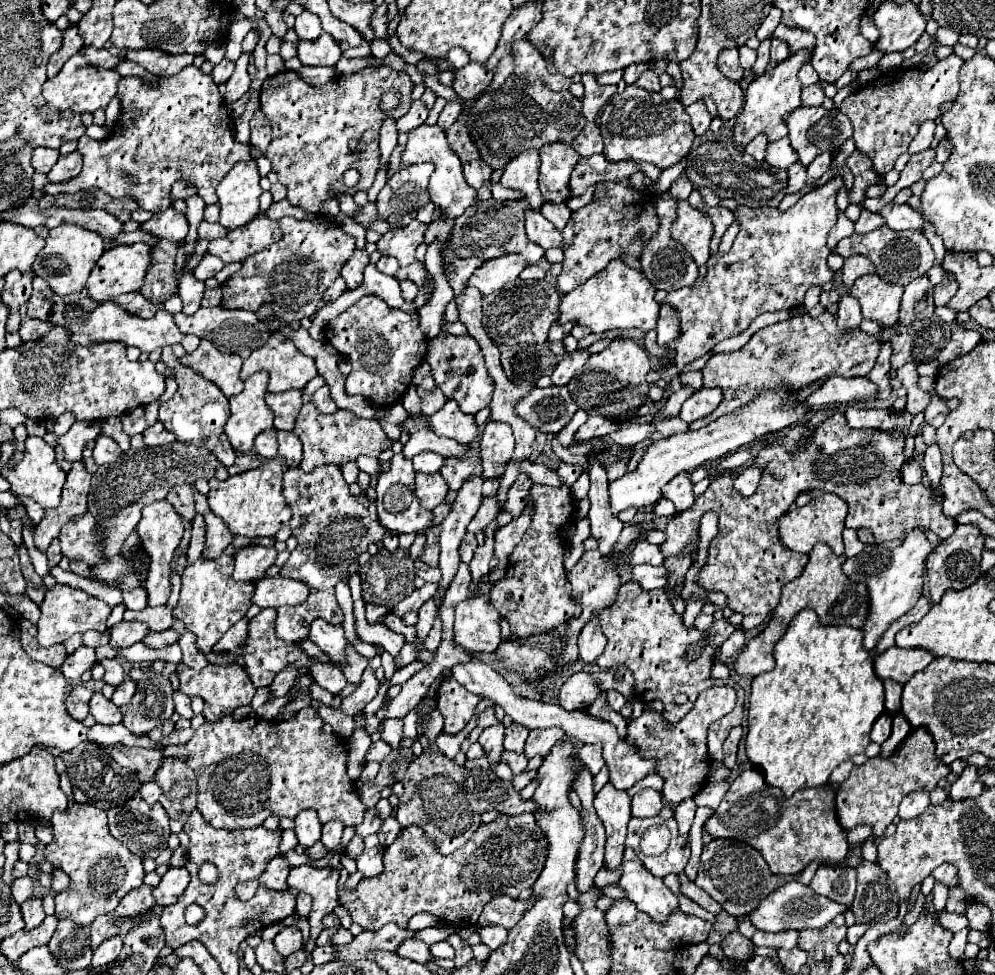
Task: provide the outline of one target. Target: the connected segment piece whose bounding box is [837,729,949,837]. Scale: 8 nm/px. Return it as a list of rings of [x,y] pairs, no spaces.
[[[925,729],[911,731],[893,757],[873,757],[863,765],[855,765],[849,779],[837,789],[837,817],[841,829],[849,835],[857,825],[869,825],[873,829],[873,837],[881,837],[885,827],[889,827],[895,819],[903,797],[913,791],[933,791],[947,773],[949,767],[941,765],[941,761],[933,755],[933,739],[929,733],[925,733]]]

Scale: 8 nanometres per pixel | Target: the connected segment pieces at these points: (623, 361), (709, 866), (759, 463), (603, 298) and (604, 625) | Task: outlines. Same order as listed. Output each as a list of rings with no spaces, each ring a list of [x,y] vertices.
[[[615,339],[607,349],[591,355],[583,365],[581,375],[575,375],[567,387],[579,409],[587,411],[589,415],[607,417],[623,427],[629,421],[643,419],[657,411],[657,403],[647,395],[649,383],[645,381],[645,375],[649,373],[649,369],[651,365],[647,351],[639,343],[631,339]]]
[[[713,839],[703,847],[695,885],[701,887],[705,893],[709,893],[717,903],[721,903],[729,915],[739,917],[757,909],[757,905],[767,895],[771,895],[775,889],[779,889],[789,881],[799,881],[803,885],[809,885],[817,867],[819,865],[807,865],[801,873],[795,875],[775,875],[769,871],[765,859],[751,845],[741,841],[731,841],[731,839]]]
[[[835,413],[833,417],[829,417],[825,423],[815,427],[811,431],[811,435],[801,443],[805,431],[807,431],[807,423],[793,425],[791,429],[787,429],[785,437],[781,437],[775,443],[769,443],[769,445],[759,449],[751,467],[757,467],[763,473],[761,473],[761,481],[759,481],[757,491],[749,497],[739,495],[731,487],[733,481],[739,477],[737,471],[727,471],[725,475],[715,475],[715,479],[711,481],[707,491],[695,499],[691,509],[675,513],[669,519],[669,523],[665,527],[667,539],[659,545],[663,557],[671,557],[671,555],[679,555],[683,551],[689,551],[691,561],[695,565],[697,563],[697,553],[699,553],[699,521],[701,521],[703,513],[713,511],[719,519],[719,533],[713,537],[713,541],[709,545],[709,551],[707,551],[705,565],[697,573],[697,585],[703,587],[705,591],[721,591],[723,595],[727,595],[729,607],[733,611],[739,611],[745,617],[743,629],[757,627],[757,621],[763,623],[765,617],[777,607],[779,597],[781,597],[781,587],[791,583],[791,579],[797,579],[801,575],[803,567],[807,565],[807,555],[785,549],[779,541],[779,535],[777,535],[779,517],[791,507],[791,503],[795,501],[795,497],[799,493],[805,493],[805,491],[835,493],[837,497],[841,497],[849,505],[845,525],[853,527],[853,529],[871,529],[871,533],[875,537],[875,543],[897,539],[901,531],[911,531],[915,527],[931,529],[939,537],[949,537],[955,529],[955,523],[949,521],[941,513],[941,503],[937,503],[937,505],[931,503],[927,485],[911,487],[911,485],[903,483],[903,479],[901,479],[903,439],[895,439],[887,431],[879,431],[879,429],[851,429],[847,425],[843,413]]]
[[[613,259],[601,273],[575,287],[571,293],[563,295],[559,305],[559,323],[575,321],[577,325],[589,327],[593,333],[603,333],[609,329],[629,329],[637,327],[643,331],[655,329],[659,317],[659,305],[653,299],[655,289],[645,279],[641,271],[629,269],[621,259]]]
[[[633,581],[619,587],[615,603],[599,613],[599,625],[603,635],[607,637],[607,645],[597,657],[597,665],[601,669],[609,669],[611,665],[625,663],[635,675],[635,697],[643,703],[655,699],[663,701],[663,717],[667,721],[679,721],[691,707],[691,701],[687,705],[677,705],[675,695],[685,693],[691,699],[693,695],[699,695],[701,691],[717,683],[709,679],[715,647],[719,647],[737,629],[727,619],[715,621],[707,629],[707,645],[703,645],[695,659],[687,659],[689,645],[701,643],[699,631],[695,627],[683,627],[683,619],[673,611],[663,589],[645,591]]]

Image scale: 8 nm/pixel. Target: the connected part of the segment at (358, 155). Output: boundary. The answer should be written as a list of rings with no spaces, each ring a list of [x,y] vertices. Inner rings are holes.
[[[367,67],[353,75],[335,77],[331,83],[323,87],[307,85],[295,71],[281,71],[263,83],[259,91],[259,103],[261,103],[261,111],[265,113],[273,129],[273,141],[265,157],[271,161],[273,169],[277,171],[279,183],[287,187],[287,199],[291,205],[301,207],[303,211],[307,211],[307,215],[315,215],[321,213],[321,205],[325,201],[335,197],[333,193],[355,195],[357,191],[367,191],[373,185],[379,165],[379,127],[385,117],[393,115],[393,111],[383,111],[379,103],[381,97],[391,89],[395,89],[401,97],[397,109],[393,111],[407,111],[411,105],[413,81],[407,73],[397,73],[391,67]],[[347,169],[357,169],[361,173],[359,183],[351,189],[341,183],[341,175]]]

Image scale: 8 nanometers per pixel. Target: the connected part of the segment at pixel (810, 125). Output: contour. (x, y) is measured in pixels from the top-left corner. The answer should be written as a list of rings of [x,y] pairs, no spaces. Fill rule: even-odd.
[[[797,107],[789,117],[787,117],[787,127],[789,127],[789,141],[795,153],[799,155],[801,165],[809,165],[817,155],[821,153],[837,153],[837,149],[853,135],[853,127],[849,117],[845,117],[839,109],[823,109],[823,107]]]

